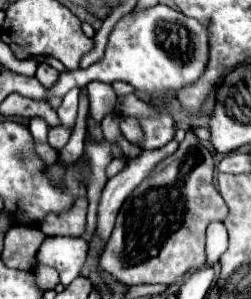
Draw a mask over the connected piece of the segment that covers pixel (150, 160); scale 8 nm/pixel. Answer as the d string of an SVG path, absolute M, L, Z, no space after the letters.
M173 139L169 145L165 145L163 149L155 149L155 151L143 151L141 157L131 159L129 165L117 173L111 181L107 181L99 207L97 207L97 235L103 239L103 243L107 243L113 225L115 225L115 217L123 205L123 201L127 199L127 195L149 175L149 171L161 161L165 159L165 155L173 155L177 151L179 143Z

